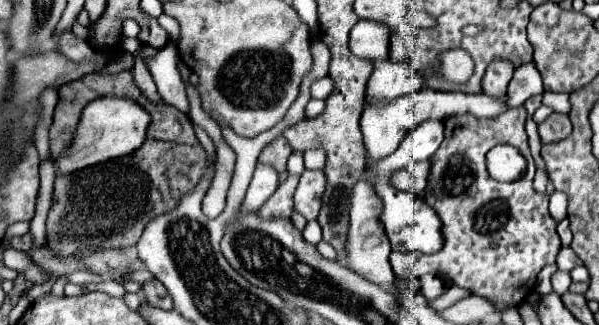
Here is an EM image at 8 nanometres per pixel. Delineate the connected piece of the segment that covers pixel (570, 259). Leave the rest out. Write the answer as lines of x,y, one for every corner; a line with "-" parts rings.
563,246
557,254
557,266
559,270
571,270
575,266
581,266
583,262
579,260
579,256
571,250
571,246

